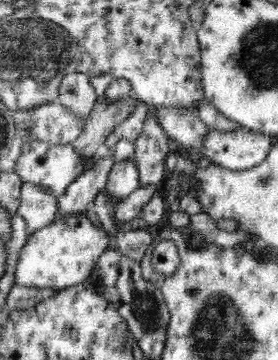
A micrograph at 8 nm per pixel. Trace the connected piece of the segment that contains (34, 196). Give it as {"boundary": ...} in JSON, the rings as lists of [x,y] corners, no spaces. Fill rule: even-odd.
{"boundary":[[[22,181],[21,205],[18,214],[24,218],[28,233],[33,233],[55,221],[59,214],[58,199],[51,194],[49,188]]]}

